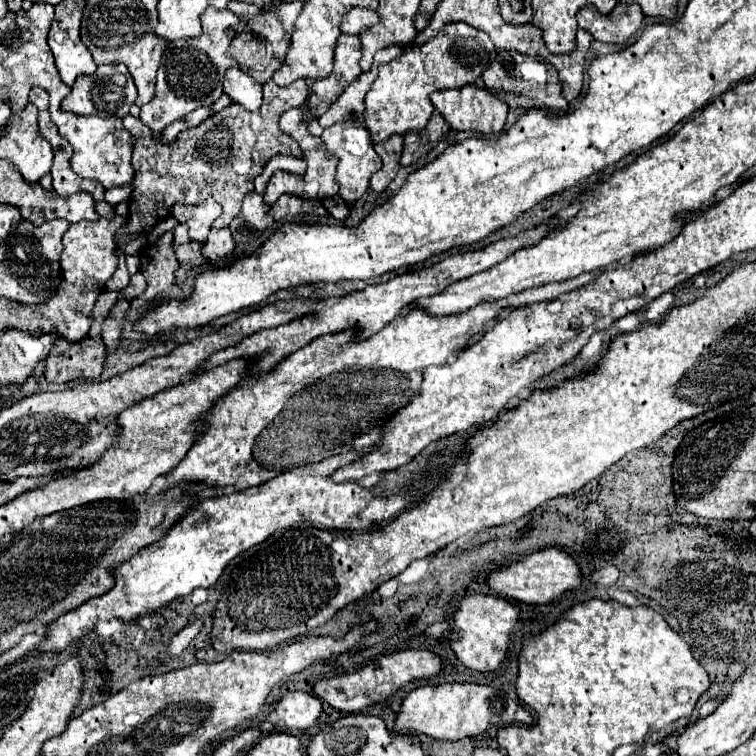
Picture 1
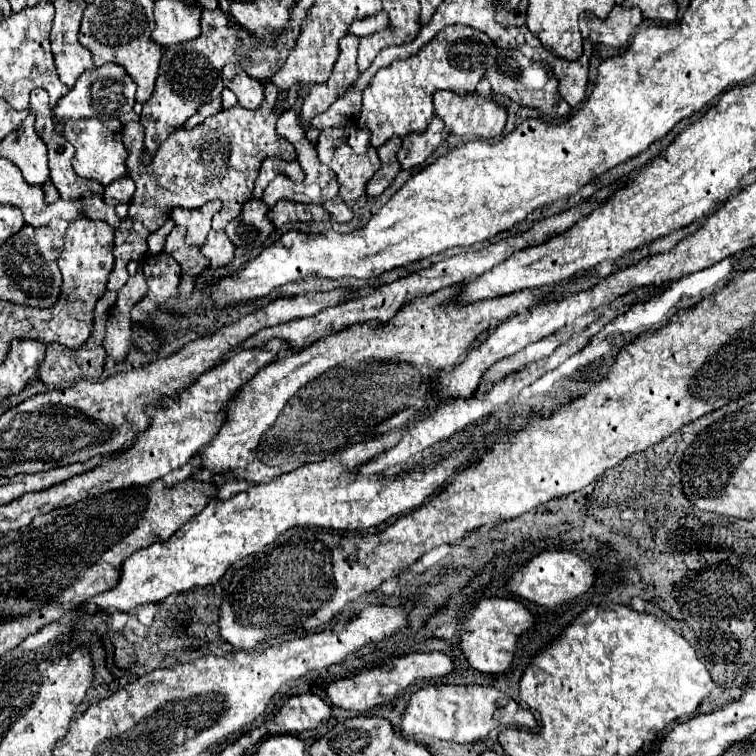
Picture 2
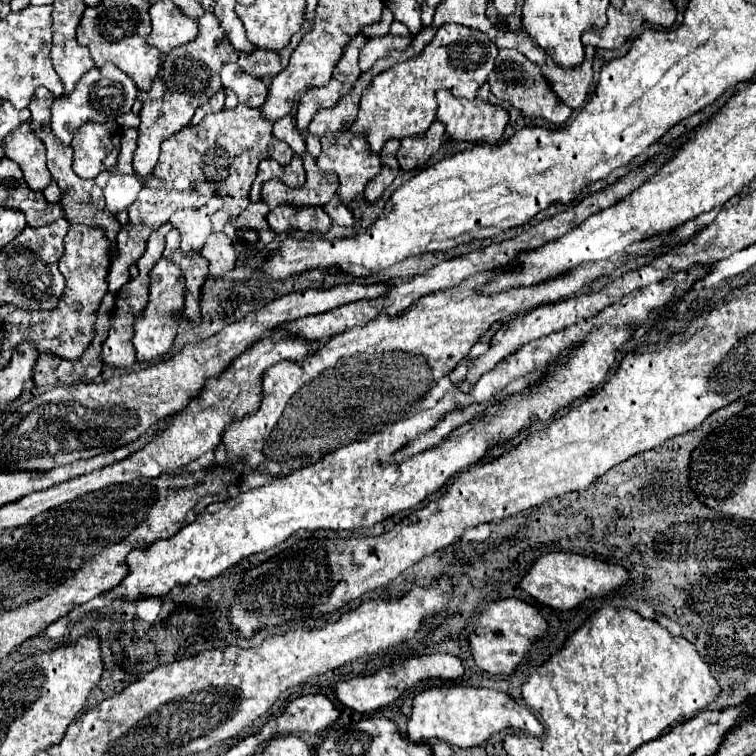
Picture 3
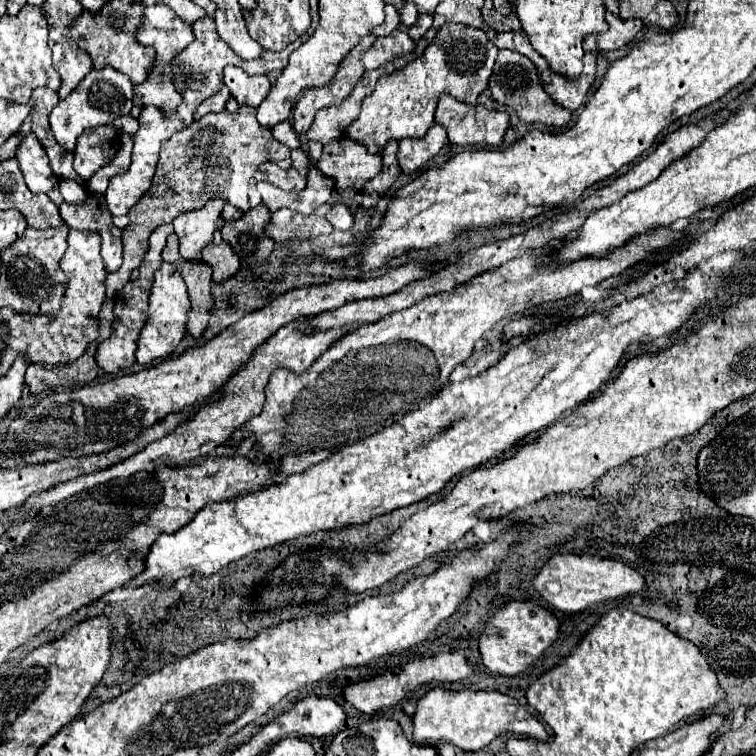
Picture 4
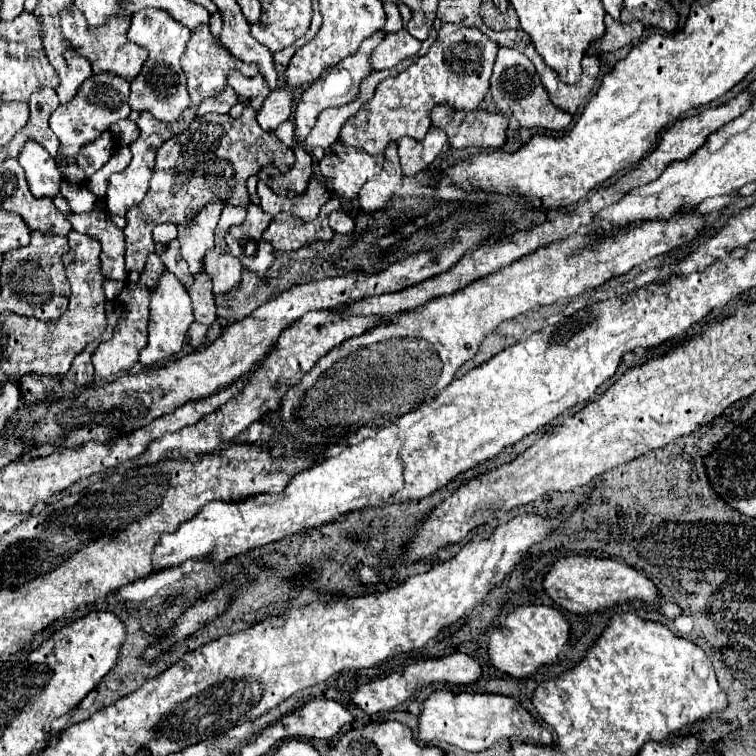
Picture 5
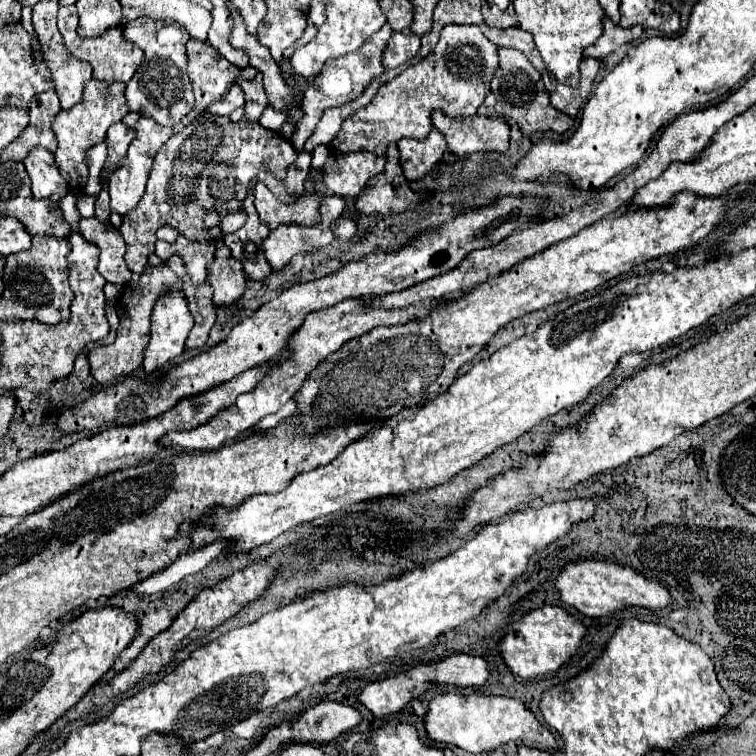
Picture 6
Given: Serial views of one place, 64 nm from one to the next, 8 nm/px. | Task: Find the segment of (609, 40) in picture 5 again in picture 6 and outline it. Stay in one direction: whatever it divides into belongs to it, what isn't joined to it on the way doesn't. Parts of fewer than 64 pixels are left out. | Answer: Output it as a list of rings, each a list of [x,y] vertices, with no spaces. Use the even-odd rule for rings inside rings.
[[[604,16],[604,32],[602,36],[584,50],[586,58],[604,58],[606,54],[614,52],[616,48],[620,48],[622,44],[628,44],[636,38],[642,36],[642,26],[630,26],[630,28],[622,28],[620,24],[614,24],[608,16]]]

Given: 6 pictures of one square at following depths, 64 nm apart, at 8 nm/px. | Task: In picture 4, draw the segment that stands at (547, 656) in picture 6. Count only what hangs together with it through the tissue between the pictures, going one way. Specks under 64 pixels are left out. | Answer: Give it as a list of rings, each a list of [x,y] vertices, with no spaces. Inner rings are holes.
[[[508,600],[502,608],[490,614],[486,620],[486,628],[478,638],[480,662],[496,674],[516,676],[526,670],[542,652],[556,640],[558,636],[558,620],[538,604]]]

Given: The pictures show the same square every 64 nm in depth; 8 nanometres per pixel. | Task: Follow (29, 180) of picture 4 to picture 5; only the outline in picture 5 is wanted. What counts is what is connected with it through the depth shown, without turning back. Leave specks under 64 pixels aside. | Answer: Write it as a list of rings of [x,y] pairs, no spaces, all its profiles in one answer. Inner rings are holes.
[[[28,140],[20,150],[18,162],[24,168],[26,180],[30,184],[30,192],[34,196],[54,198],[56,194],[60,194],[60,184],[62,184],[60,170],[40,144],[36,144],[34,140]]]

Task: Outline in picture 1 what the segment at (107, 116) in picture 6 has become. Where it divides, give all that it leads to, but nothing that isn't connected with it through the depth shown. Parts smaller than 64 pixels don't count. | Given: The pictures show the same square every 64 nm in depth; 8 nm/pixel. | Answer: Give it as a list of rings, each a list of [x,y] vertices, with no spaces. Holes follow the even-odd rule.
[[[106,64],[106,66],[98,66],[96,72],[90,76],[76,78],[76,82],[72,84],[72,92],[62,100],[62,110],[80,116],[88,116],[88,114],[110,116],[114,112],[114,116],[122,118],[130,112],[134,100],[136,100],[136,86],[128,68],[124,64],[116,64],[116,66]]]

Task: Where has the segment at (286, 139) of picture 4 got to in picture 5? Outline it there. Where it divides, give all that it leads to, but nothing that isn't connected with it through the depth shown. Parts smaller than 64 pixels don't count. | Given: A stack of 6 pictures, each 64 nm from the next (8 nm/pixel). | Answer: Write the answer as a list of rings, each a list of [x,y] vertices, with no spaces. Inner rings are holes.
[[[288,120],[288,122],[284,122],[284,124],[280,124],[276,130],[274,130],[274,134],[276,134],[276,138],[278,140],[282,140],[284,144],[288,144],[290,148],[294,146],[294,136],[292,136],[292,122]]]

